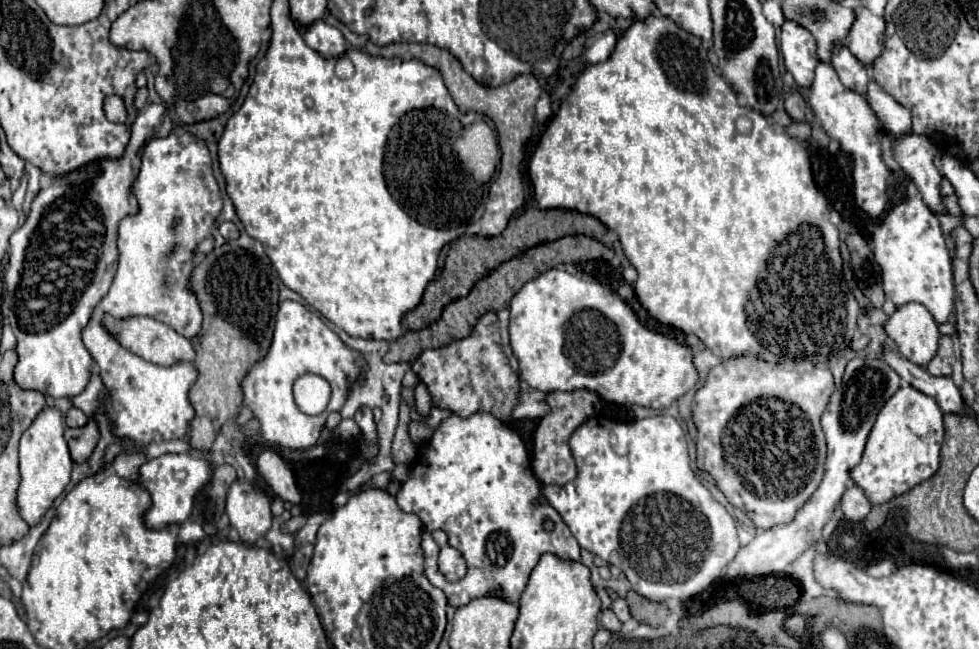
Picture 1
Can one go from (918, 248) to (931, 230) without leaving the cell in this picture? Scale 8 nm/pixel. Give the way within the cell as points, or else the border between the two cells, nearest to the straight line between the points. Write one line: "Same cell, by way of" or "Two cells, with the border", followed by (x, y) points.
Same cell, by way of (927, 239)

